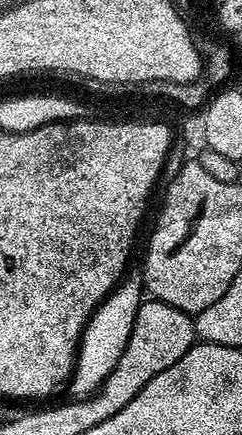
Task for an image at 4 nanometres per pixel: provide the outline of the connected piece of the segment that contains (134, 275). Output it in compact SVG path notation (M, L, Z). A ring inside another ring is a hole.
M127 270L113 292L98 305L91 315L85 331L79 338L78 356L75 358L75 369L70 376L70 395L76 399L85 399L99 391L108 375L119 363L120 355L127 346L131 335L132 323L135 322L136 311L144 300L145 285L141 270Z

